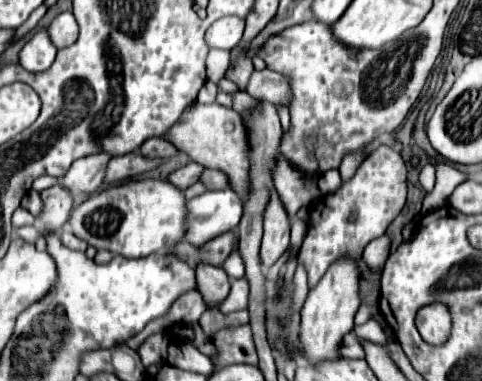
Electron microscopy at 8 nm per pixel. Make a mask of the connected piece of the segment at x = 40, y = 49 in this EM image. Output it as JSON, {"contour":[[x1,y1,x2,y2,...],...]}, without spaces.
{"contour":[[38,28,36,34,20,50,20,66,28,72,46,70,56,58,56,46,50,42,48,28]]}

